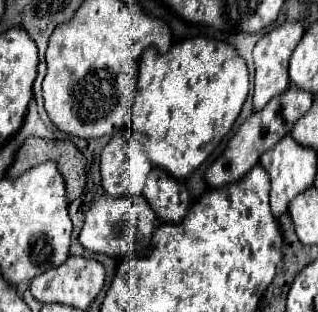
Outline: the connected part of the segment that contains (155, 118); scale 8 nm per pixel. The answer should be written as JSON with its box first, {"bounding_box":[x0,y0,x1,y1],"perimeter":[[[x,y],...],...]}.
{"bounding_box":[131,37,247,179],"perimeter":[[[195,37],[175,43],[163,55],[149,47],[139,65],[137,93],[131,109],[133,135],[143,143],[155,167],[163,167],[175,179],[185,179],[231,131],[247,91],[245,59],[225,41]]]}

